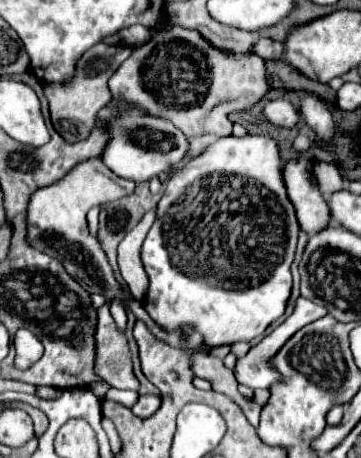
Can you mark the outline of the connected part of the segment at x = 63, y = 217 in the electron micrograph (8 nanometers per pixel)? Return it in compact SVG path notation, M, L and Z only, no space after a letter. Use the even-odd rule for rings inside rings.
M124 178L122 180L58 180L50 186L38 188L30 196L30 202L28 202L28 208L26 208L26 242L38 252L48 252L48 256L52 256L56 260L64 260L62 262L64 270L76 282L80 282L80 286L86 288L88 292L102 294L108 304L112 304L114 298L118 298L122 302L122 306L128 308L136 316L136 320L146 322L148 330L154 332L154 336L158 340L166 342L168 346L198 350L202 336L192 326L184 326L182 330L172 330L172 334L162 330L162 326L158 326L146 314L142 302L132 298L132 294L122 288L122 284L116 280L114 274L106 274L106 270L108 270L106 254L104 254L100 242L94 236L90 236L88 222L86 222L86 212L94 204L104 204L104 202L118 200L118 198L130 194L132 190L134 190L134 182L124 180ZM46 232L48 232L48 246L46 246Z

